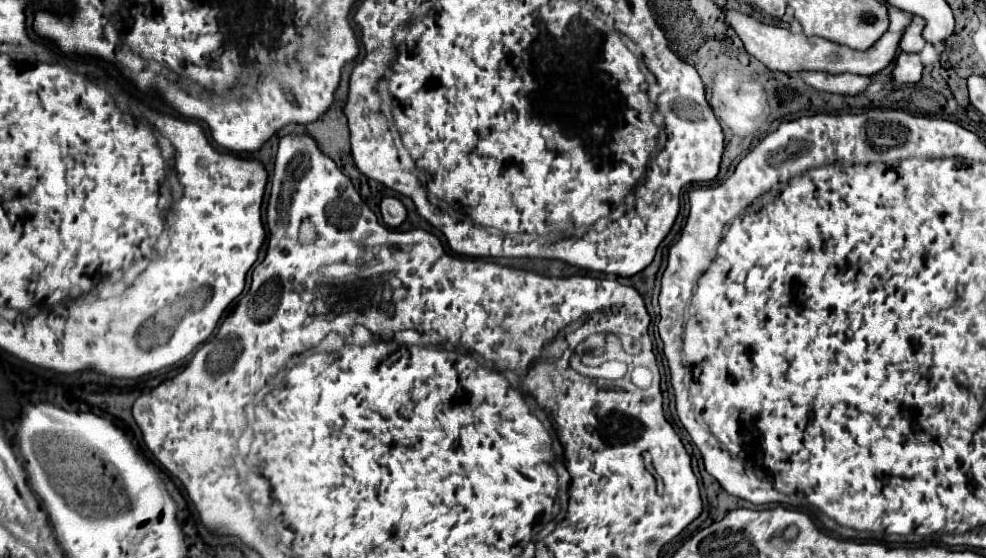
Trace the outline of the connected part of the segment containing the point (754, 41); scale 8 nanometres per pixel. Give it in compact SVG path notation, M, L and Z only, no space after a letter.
M721 8L721 12L725 14L725 22L735 30L735 34L743 40L747 52L751 52L751 56L755 56L759 62L763 62L767 68L771 70L779 70L785 74L793 74L793 72L803 72L803 70L825 70L825 72L851 72L851 74L863 74L863 76L873 76L877 72L881 72L883 68L887 68L899 50L899 40L903 36L905 30L899 32L885 32L879 42L875 42L869 50L851 50L851 48L843 48L839 44L833 44L829 40L823 40L819 36L805 36L801 34L791 34L787 28L777 28L777 26L769 26L763 24L759 20L755 20L749 14L743 14L741 10L735 8Z

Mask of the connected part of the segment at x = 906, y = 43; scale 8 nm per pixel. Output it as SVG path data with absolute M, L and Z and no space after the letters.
M915 16L901 40L901 50L905 52L921 52L923 46L925 46L925 40L923 40L923 28L925 28L925 22L921 16Z

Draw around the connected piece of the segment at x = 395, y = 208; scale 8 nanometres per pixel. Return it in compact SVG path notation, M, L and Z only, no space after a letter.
M395 196L383 198L379 208L381 208L381 216L383 216L385 224L391 226L391 228L401 226L401 224L405 222L405 218L407 218L407 208L405 208L403 202L401 202L399 198L395 198Z

